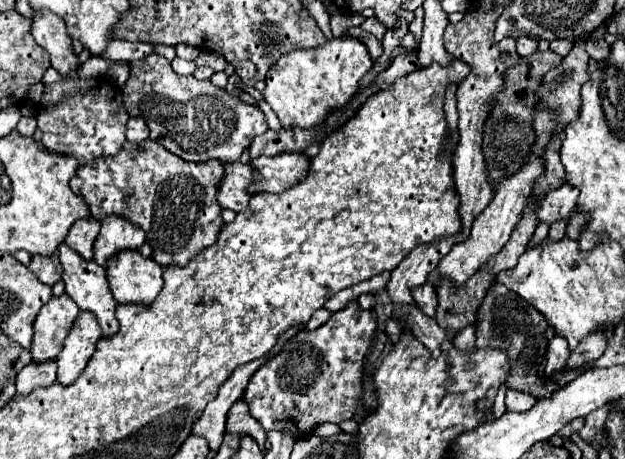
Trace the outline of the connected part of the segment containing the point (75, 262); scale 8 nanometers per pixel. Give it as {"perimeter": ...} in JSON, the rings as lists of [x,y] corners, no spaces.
{"perimeter":[[[64,243],[60,245],[60,263],[62,263],[62,281],[66,283],[66,293],[76,301],[76,305],[82,309],[82,311],[92,311],[102,327],[102,333],[104,337],[108,335],[114,335],[118,331],[118,319],[114,315],[116,311],[116,301],[112,299],[110,295],[110,287],[108,287],[108,281],[106,281],[106,273],[104,273],[104,267],[94,263],[94,261],[86,261],[82,259],[78,253],[74,253],[70,247],[66,247]]]}

